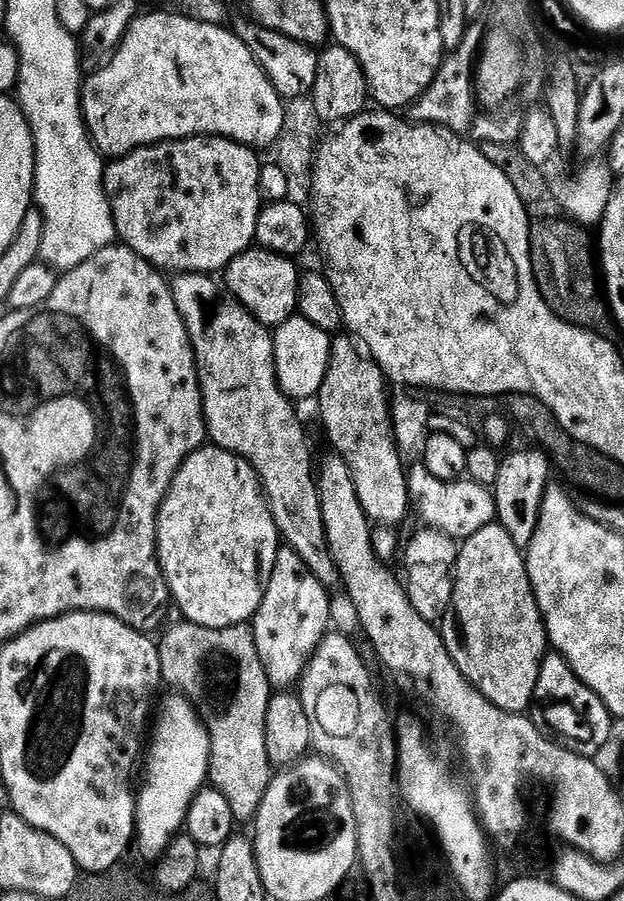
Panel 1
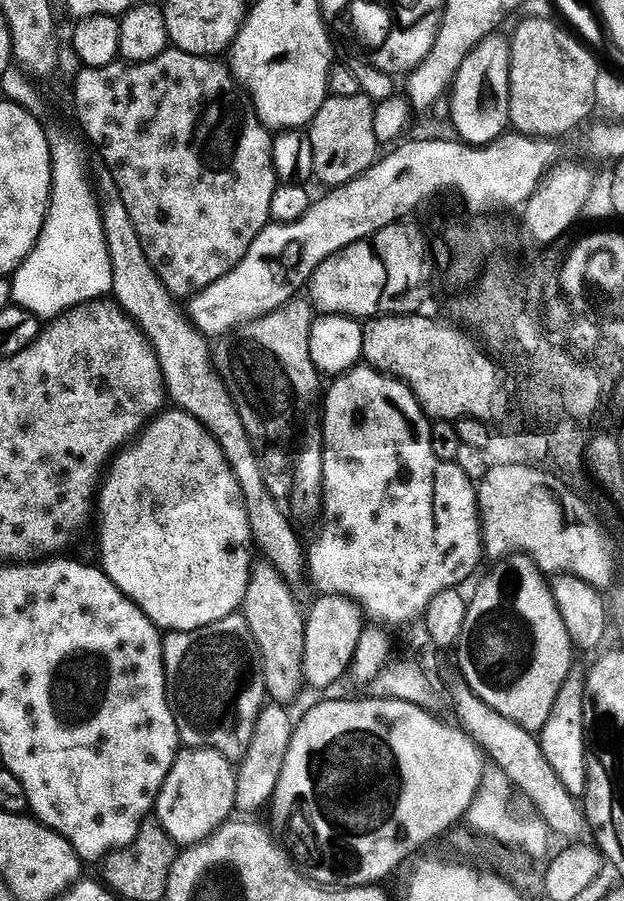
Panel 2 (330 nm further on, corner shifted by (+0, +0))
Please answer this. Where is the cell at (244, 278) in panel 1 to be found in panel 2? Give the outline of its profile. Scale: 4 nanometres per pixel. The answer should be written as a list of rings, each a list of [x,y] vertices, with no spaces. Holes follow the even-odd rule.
[[[367,239],[354,242],[338,253],[326,258],[312,274],[307,291],[312,291],[312,300],[324,314],[341,314],[353,318],[375,318],[380,292],[383,292],[384,271],[380,260],[372,256]]]

